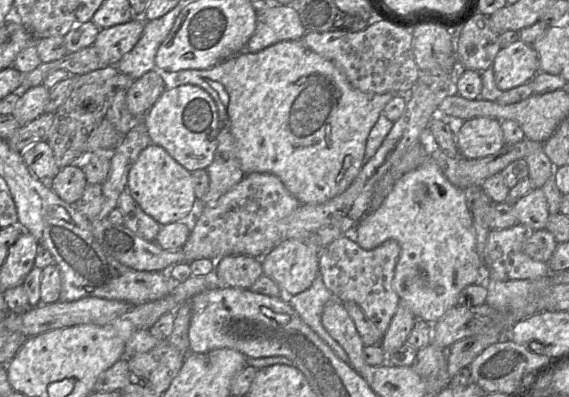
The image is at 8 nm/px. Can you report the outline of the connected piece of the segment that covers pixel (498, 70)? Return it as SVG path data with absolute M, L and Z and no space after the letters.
M520 40L501 48L492 68L495 84L501 91L523 85L541 72L537 52L532 45Z

